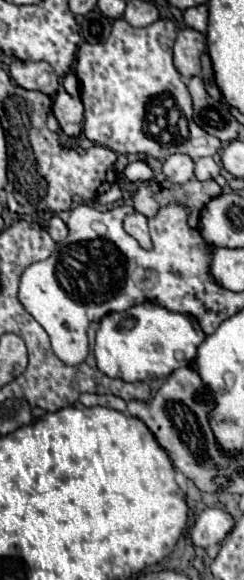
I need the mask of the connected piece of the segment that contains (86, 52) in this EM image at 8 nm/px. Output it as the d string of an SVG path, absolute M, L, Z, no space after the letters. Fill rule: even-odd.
M117 19L105 43L79 45L75 57L75 73L81 83L81 101L85 105L83 135L91 143L123 155L145 155L147 159L165 159L173 153L183 153L191 159L199 159L215 155L221 149L221 141L207 135L193 121L191 95L173 65L175 33L177 29L169 19L159 19L147 29L133 29L125 19Z

